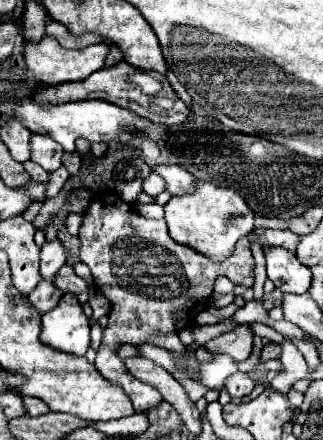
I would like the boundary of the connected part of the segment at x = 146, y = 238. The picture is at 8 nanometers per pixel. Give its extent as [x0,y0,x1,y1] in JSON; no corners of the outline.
[79,192,253,412]

